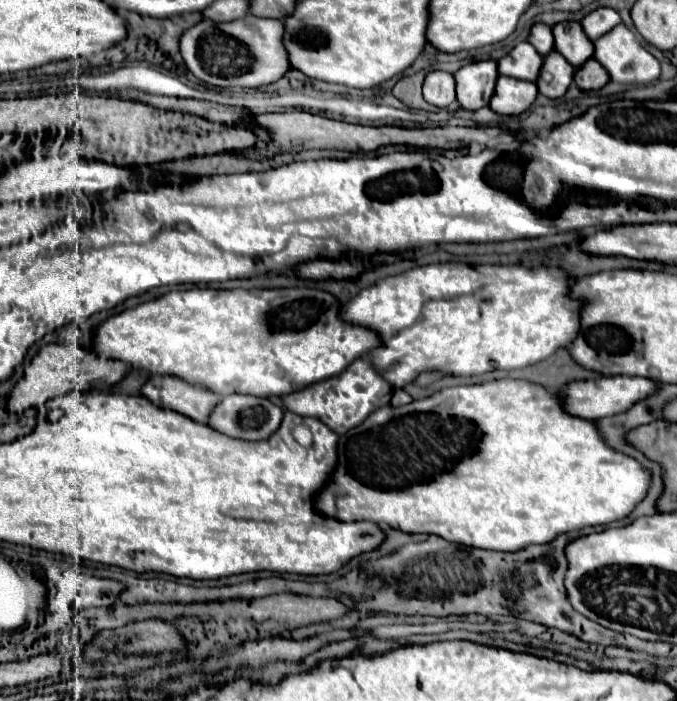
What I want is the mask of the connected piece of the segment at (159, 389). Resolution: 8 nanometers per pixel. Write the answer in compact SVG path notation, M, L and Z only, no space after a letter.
M151 376L141 386L141 396L151 400L159 408L179 412L195 422L207 420L207 412L211 412L211 406L221 400L221 396L197 390L175 376Z

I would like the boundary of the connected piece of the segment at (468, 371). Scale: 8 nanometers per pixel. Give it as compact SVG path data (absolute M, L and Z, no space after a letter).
M429 264L399 276L383 278L361 290L343 304L339 318L379 334L381 344L367 354L367 360L371 360L371 366L393 388L403 388L415 382L421 372L477 376L491 370L515 370L537 364L575 340L579 328L579 302L569 298L569 282L561 268L527 270L525 266Z

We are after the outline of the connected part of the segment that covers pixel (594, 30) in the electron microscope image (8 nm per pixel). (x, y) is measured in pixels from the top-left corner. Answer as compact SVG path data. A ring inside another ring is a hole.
M597 8L595 12L587 14L581 20L581 24L583 24L583 30L587 32L587 36L591 36L591 40L597 40L603 34L611 32L617 24L621 24L621 16L613 8Z

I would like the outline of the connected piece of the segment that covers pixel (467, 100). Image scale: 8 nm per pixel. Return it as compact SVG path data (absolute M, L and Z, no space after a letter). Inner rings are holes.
M495 60L473 62L457 70L455 80L457 80L459 104L465 110L479 110L483 106L489 106L497 78L499 78L499 72L497 72Z

